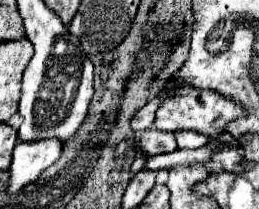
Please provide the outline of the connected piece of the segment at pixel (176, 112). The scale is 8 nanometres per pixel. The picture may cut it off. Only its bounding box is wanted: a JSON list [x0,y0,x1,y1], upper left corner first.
[154,87,242,139]

